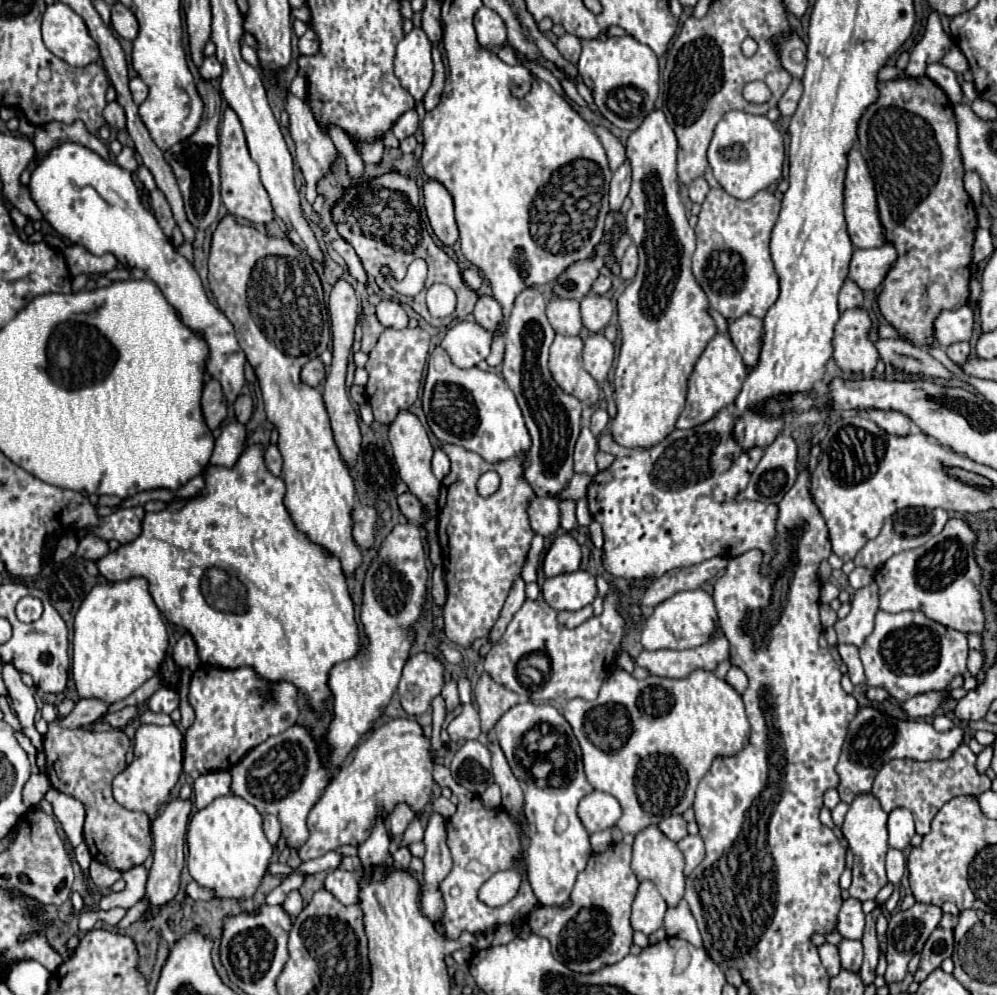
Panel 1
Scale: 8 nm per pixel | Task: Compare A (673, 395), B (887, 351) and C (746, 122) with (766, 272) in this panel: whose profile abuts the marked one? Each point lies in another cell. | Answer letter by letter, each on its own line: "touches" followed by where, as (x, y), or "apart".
A: touches (692, 271)
B: apart
C: touches (739, 198)

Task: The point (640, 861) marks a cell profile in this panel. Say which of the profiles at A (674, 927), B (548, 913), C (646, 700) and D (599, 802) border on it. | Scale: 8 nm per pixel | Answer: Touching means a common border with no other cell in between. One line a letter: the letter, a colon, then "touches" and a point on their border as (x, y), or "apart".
A: touches (676, 905)
B: touches (631, 866)
C: touches (645, 828)
D: apart

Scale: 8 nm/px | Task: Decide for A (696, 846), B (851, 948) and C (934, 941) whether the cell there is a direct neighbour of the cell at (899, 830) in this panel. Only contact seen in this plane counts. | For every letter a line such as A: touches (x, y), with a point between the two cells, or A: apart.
A: apart
B: apart
C: apart

